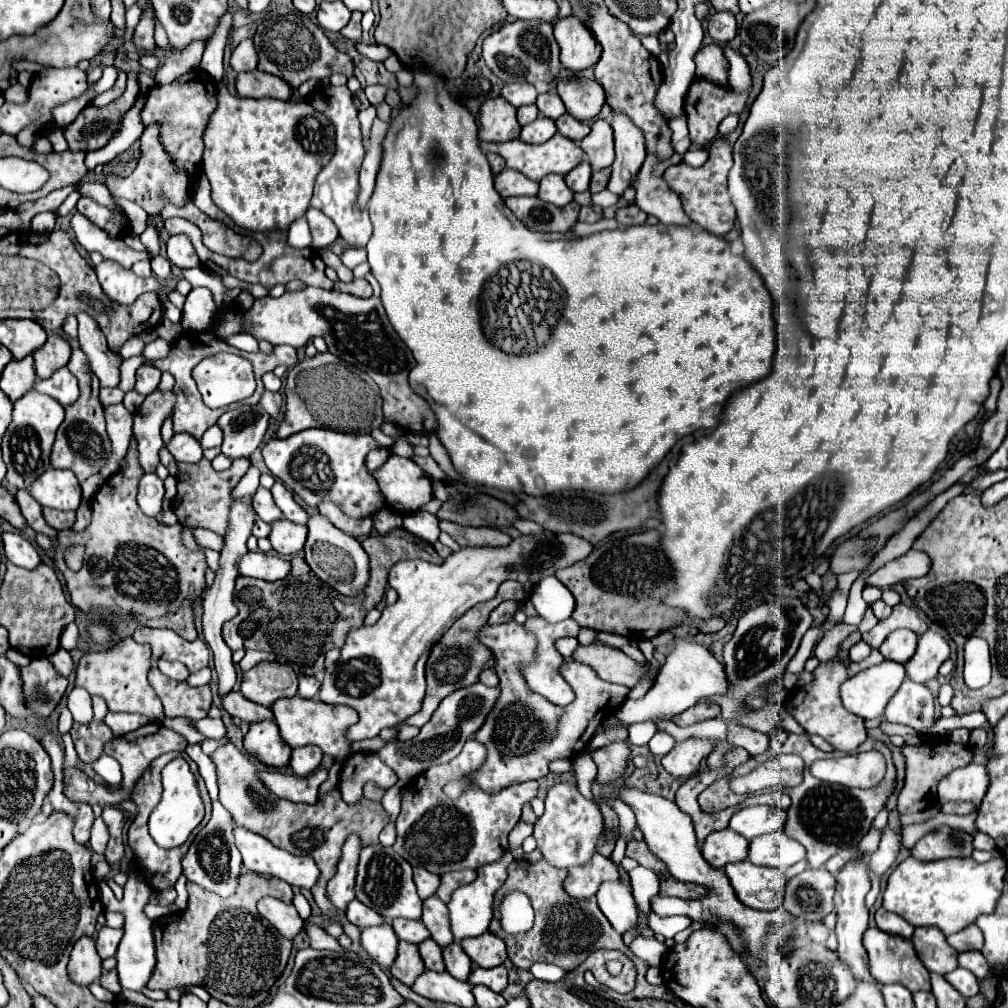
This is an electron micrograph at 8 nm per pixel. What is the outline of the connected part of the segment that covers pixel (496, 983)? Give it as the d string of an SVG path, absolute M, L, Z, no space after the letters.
M497 966L497 968L475 968L469 976L469 984L483 984L487 988L491 988L493 992L503 992L507 986L507 970L505 966Z

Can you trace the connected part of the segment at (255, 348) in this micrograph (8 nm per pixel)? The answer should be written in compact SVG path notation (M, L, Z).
M251 334L229 336L225 342L231 344L231 346L235 346L235 348L239 348L239 350L245 350L245 352L259 352L259 344L257 344L257 340Z

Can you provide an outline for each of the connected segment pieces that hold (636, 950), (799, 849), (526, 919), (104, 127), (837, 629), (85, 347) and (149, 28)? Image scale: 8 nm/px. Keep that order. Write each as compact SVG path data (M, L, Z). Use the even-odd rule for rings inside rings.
M639 936L629 946L635 956L645 960L649 966L661 966L661 960L667 952L667 946L657 938Z
M783 830L759 836L749 842L749 860L759 866L771 866L785 872L791 864L805 858L805 848L785 836Z
M511 894L501 904L501 926L509 934L527 932L533 926L533 908L527 896Z
M129 72L127 88L123 96L119 96L115 102L111 102L105 108L87 106L73 124L65 128L65 138L69 142L71 152L89 152L103 148L119 130L119 124L123 120L123 114L135 104L135 98L139 94L137 74Z
M845 622L835 624L831 630L825 632L825 636L821 638L821 642L815 646L815 652L813 652L813 654L815 654L821 662L833 658L835 652L837 652L837 648L839 648L839 644L841 644L851 632L855 632L855 630L857 630L855 626L849 626L849 624L845 624Z
M79 314L77 320L79 320L79 346L89 360L91 372L99 378L101 386L117 386L121 356L109 350L103 332L99 330L91 316Z
M151 8L141 16L135 34L133 34L133 44L145 52L155 52L157 44L153 40L153 16L151 16Z

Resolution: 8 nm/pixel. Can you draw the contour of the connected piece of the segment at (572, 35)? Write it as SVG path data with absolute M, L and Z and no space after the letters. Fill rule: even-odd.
M575 16L559 18L553 30L555 30L555 40L561 48L561 62L567 70L579 72L597 64L601 56L599 42L579 18Z

